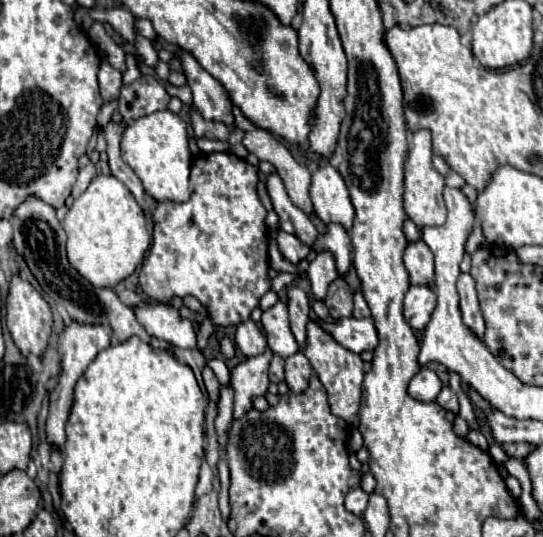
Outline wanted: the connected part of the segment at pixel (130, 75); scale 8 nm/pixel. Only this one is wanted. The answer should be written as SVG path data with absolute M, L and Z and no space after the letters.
M126 53L126 72L123 74L123 85L129 85L141 76L135 55Z

